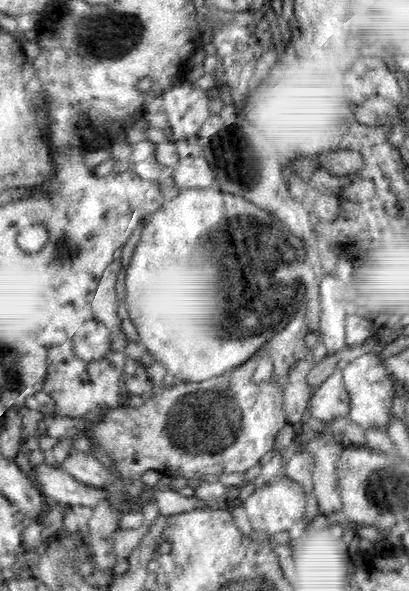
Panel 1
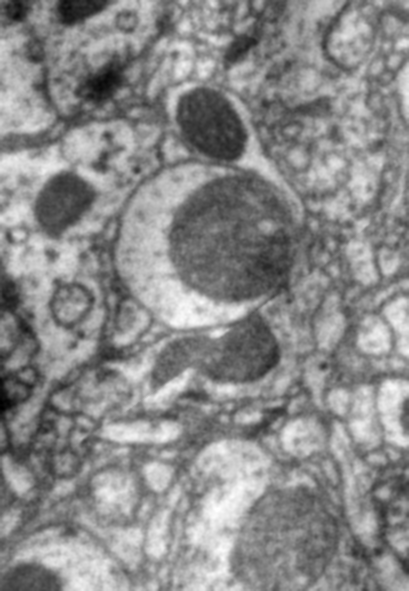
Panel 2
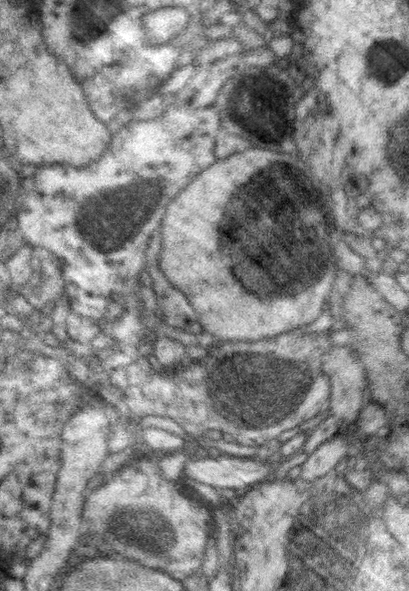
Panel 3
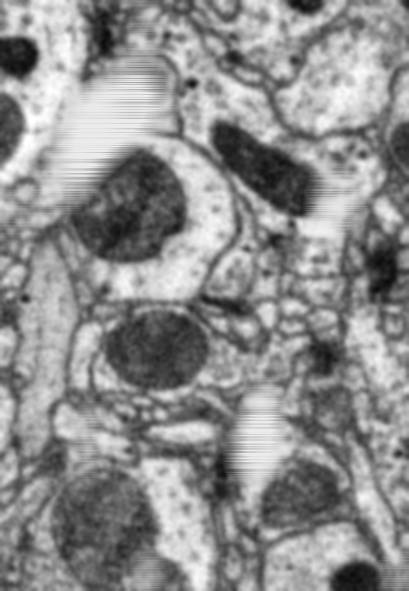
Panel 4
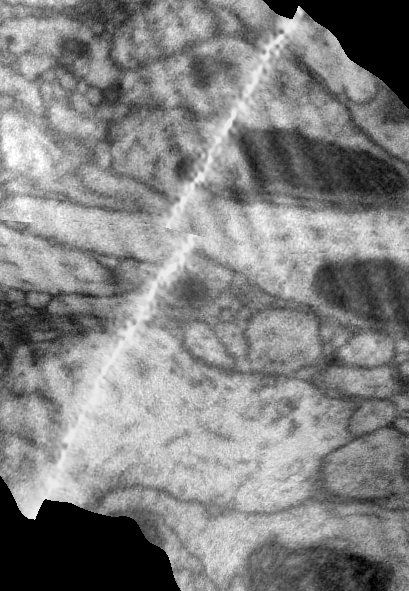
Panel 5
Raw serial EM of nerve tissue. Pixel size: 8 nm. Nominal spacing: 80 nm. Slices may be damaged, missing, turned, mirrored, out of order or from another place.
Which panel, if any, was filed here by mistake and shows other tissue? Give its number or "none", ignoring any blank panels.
5

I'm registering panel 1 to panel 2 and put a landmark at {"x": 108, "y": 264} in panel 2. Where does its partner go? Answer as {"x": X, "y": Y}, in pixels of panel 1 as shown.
{"x": 125, "y": 303}

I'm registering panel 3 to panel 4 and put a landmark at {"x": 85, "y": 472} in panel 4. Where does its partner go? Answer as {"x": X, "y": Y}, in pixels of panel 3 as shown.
{"x": 340, "y": 485}

